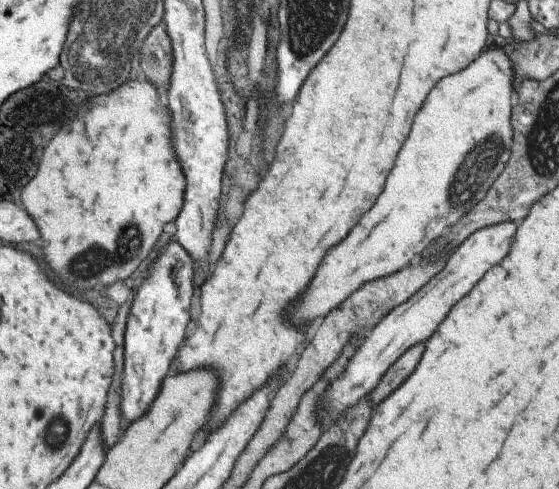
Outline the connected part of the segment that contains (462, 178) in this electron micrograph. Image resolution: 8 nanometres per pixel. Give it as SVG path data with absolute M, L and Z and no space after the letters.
M495 42L460 72L450 74L432 86L414 116L410 132L396 154L394 166L386 176L386 184L376 198L376 204L358 220L356 228L348 232L348 238L344 238L338 248L328 250L328 256L316 270L312 284L308 284L308 292L302 296L302 306L296 304L292 310L296 322L308 324L316 316L326 316L330 308L338 306L362 282L371 282L405 268L482 200L509 158L509 119L515 98L511 79L510 59Z

